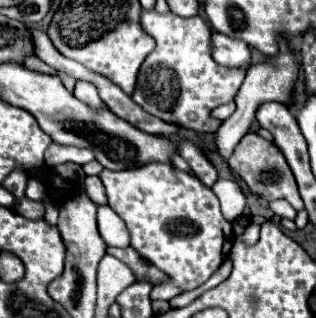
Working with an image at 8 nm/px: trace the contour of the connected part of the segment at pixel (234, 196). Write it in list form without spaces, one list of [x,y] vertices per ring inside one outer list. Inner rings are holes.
[[[218,179],[212,190],[221,200],[221,212],[224,218],[232,223],[235,219],[243,216],[247,198],[243,190],[232,179]]]

